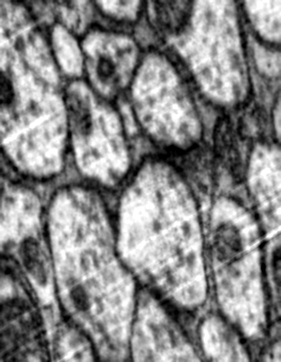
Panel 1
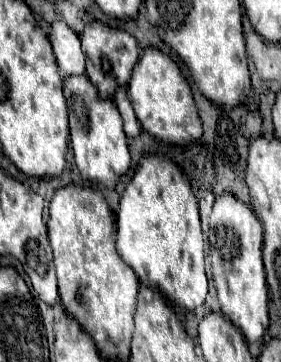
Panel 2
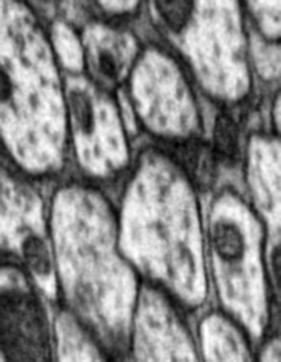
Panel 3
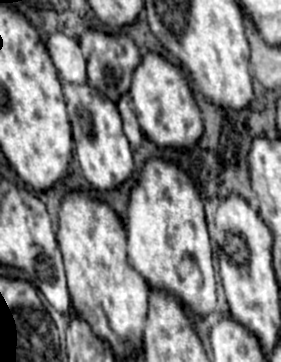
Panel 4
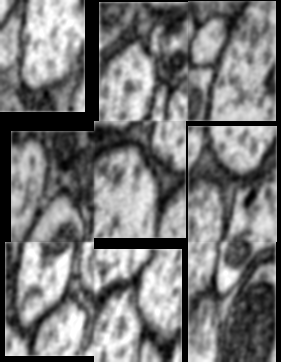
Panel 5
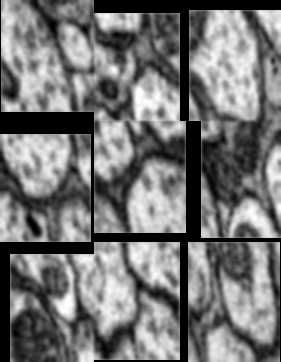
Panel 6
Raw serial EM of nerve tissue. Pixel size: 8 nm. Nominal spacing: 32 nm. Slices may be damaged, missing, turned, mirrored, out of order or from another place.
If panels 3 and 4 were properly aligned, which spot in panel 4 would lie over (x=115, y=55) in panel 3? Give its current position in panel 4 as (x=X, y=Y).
(x=116, y=67)

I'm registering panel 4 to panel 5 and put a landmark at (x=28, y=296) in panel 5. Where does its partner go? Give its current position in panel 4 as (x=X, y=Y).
(x=266, y=309)

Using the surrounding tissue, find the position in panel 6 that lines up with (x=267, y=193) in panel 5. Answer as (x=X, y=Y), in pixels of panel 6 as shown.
(x=13, y=219)

